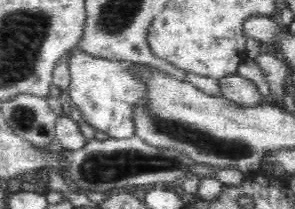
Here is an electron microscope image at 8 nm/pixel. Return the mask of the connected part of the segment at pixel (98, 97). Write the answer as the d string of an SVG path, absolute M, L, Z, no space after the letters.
M74 49L68 60L68 76L71 81L67 91L76 104L83 120L96 131L114 139L134 137L131 107L145 97L143 84L133 78L130 62L98 58L82 50Z

